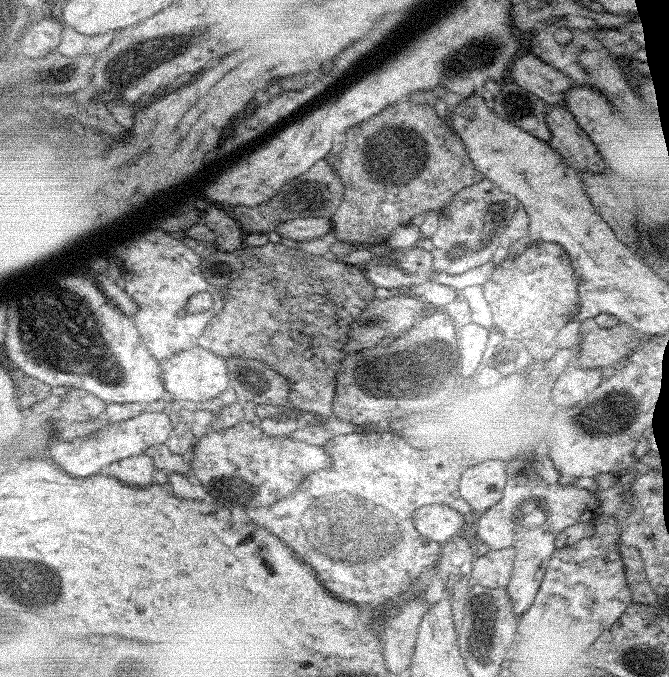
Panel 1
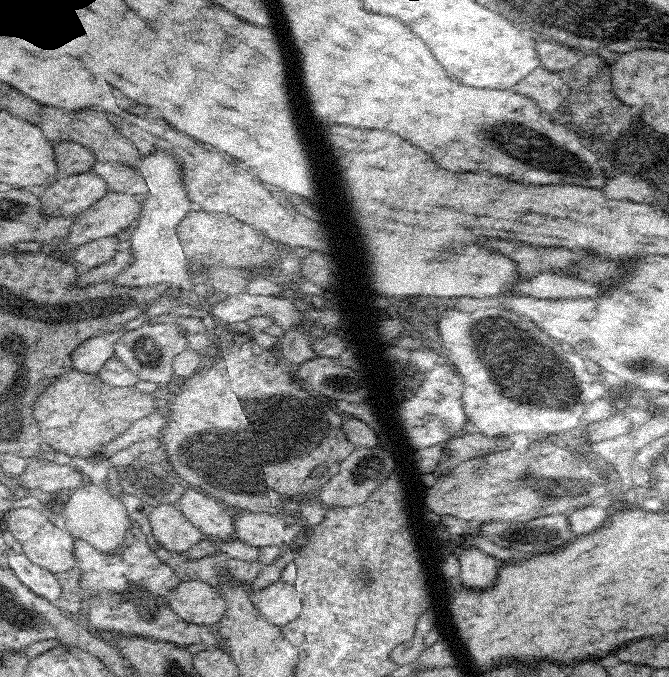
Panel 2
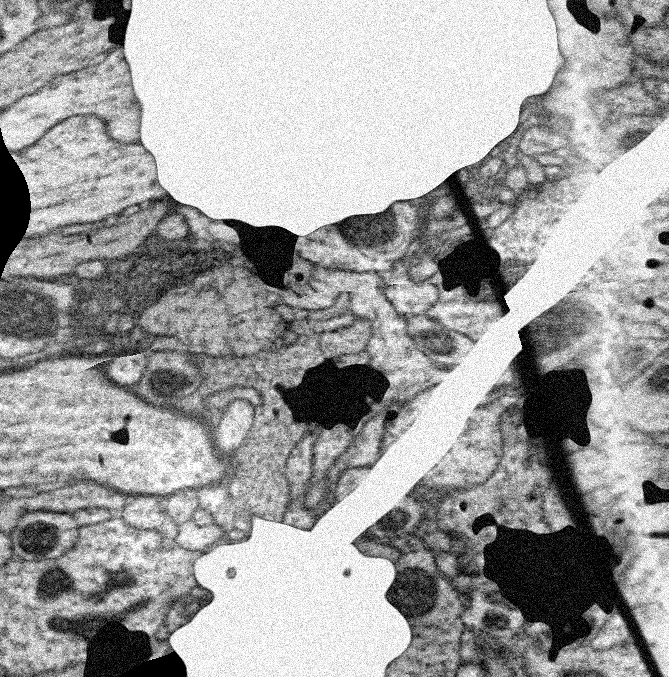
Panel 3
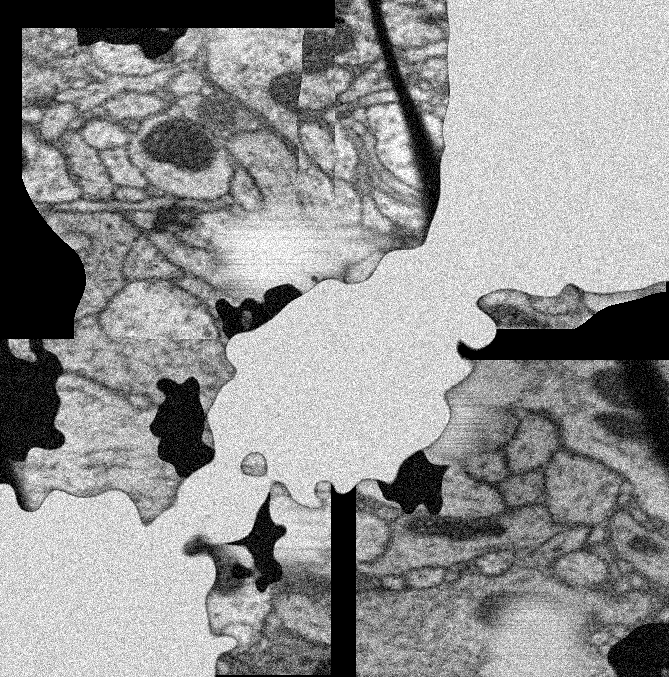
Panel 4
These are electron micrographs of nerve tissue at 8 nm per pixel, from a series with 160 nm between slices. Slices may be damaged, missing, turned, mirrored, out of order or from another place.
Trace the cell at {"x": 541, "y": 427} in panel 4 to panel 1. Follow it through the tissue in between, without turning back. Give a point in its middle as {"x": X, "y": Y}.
{"x": 545, "y": 82}

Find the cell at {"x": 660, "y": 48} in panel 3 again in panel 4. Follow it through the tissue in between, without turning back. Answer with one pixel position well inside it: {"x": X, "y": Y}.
{"x": 522, "y": 489}

